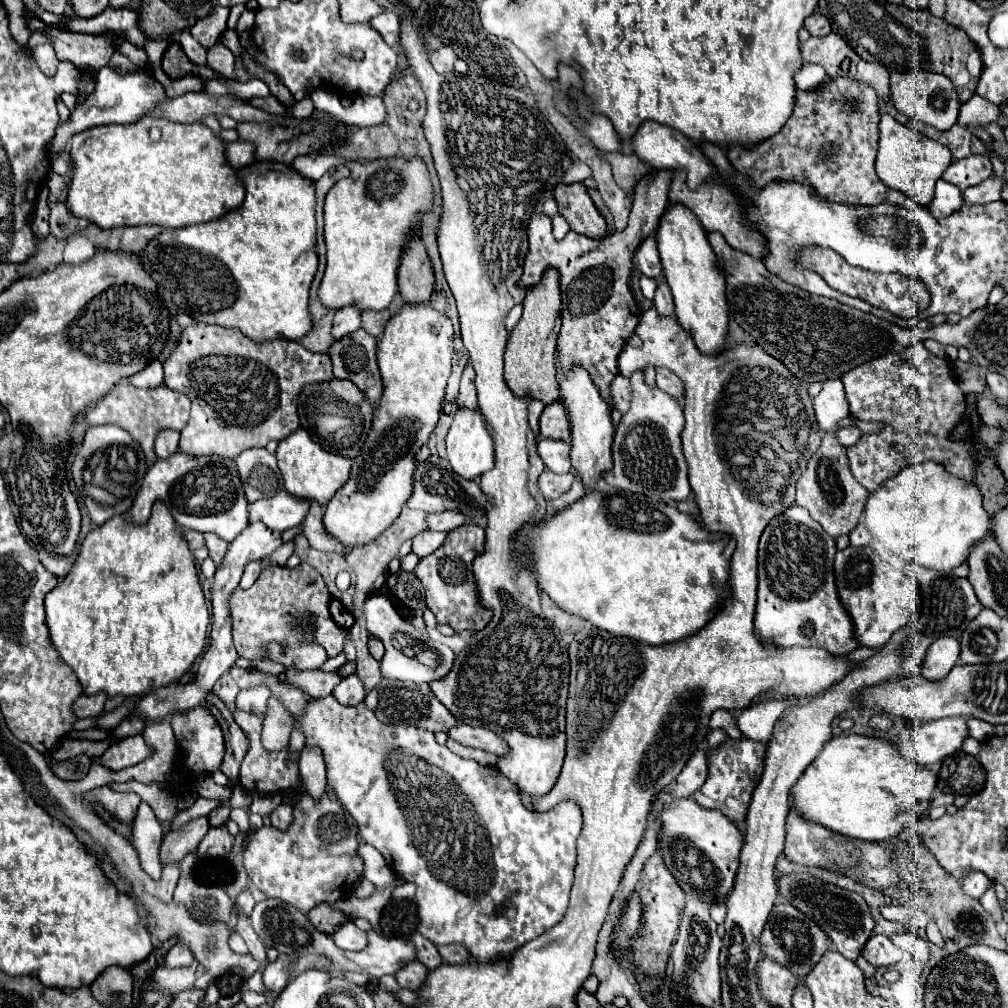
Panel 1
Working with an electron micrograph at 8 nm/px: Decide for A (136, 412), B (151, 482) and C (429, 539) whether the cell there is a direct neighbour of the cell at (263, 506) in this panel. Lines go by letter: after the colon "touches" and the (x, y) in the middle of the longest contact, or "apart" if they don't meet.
A: apart
B: touches (249, 512)
C: apart

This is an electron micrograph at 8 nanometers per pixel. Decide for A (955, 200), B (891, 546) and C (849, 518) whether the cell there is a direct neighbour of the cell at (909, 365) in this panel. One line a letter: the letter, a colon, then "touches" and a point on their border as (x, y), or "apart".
A: apart
B: touches (921, 462)
C: touches (853, 474)

